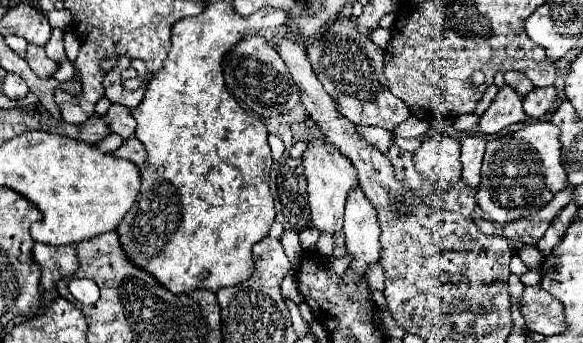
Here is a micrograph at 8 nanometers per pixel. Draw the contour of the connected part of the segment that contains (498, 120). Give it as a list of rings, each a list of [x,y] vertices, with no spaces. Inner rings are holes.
[[[504,85],[492,99],[486,113],[480,117],[480,129],[482,133],[496,135],[506,127],[514,123],[522,123],[526,119],[528,117],[522,109],[522,97],[516,93],[516,89],[512,89],[510,85]]]

